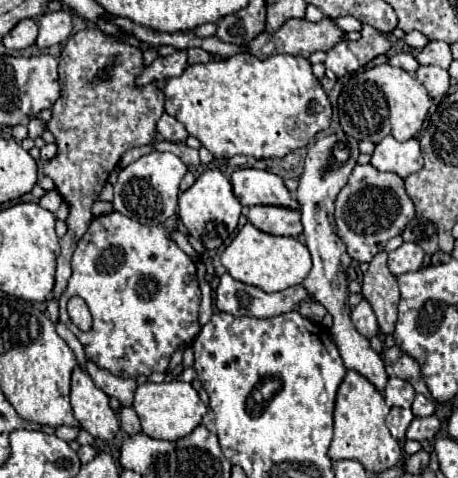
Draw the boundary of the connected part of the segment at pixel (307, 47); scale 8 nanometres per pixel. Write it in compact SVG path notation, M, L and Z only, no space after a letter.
M324 17L318 23L308 19L288 19L276 33L260 33L248 47L256 57L266 57L266 47L272 47L274 53L308 59L314 51L330 51L330 47L344 39L346 33L330 17Z

